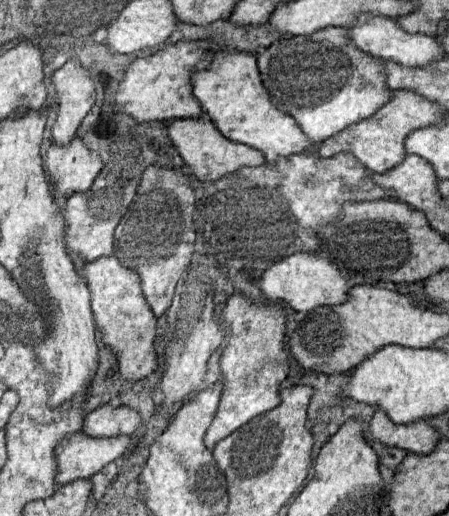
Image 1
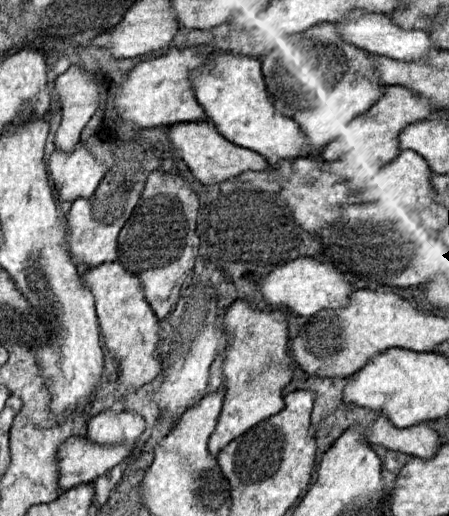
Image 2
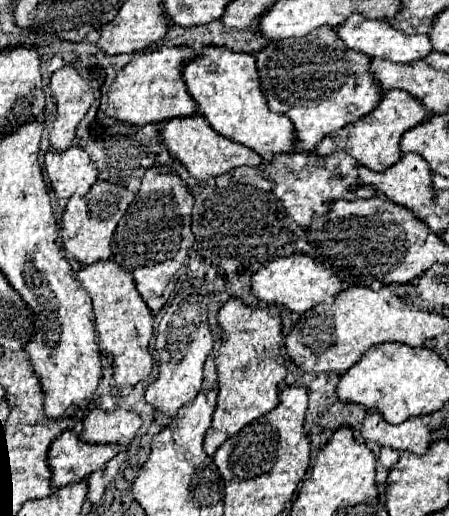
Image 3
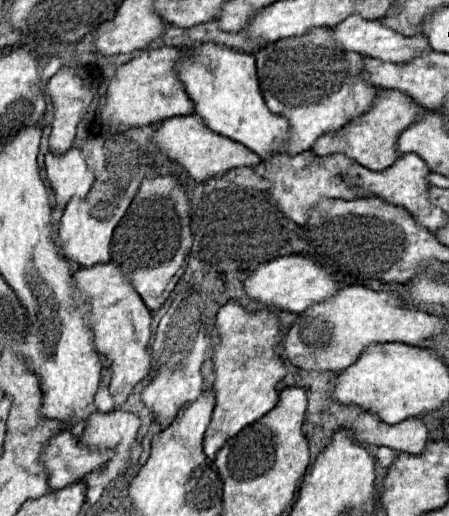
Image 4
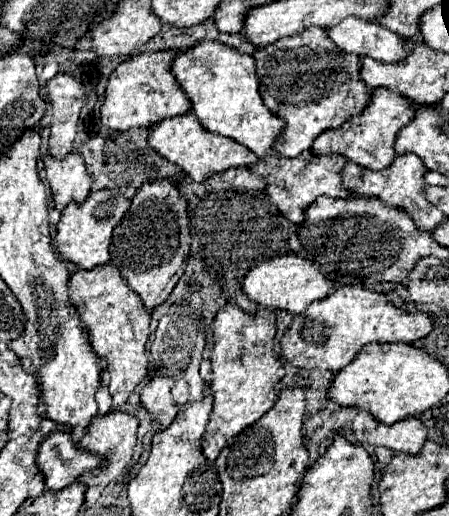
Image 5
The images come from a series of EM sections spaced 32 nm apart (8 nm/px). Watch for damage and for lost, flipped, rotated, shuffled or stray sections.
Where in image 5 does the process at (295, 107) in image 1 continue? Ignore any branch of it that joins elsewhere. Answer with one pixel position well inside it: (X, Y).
(305, 79)

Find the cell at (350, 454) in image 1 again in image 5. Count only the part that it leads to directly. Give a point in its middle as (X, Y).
(335, 508)

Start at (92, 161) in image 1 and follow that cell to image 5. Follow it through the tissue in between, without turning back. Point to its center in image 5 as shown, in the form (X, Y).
(68, 178)

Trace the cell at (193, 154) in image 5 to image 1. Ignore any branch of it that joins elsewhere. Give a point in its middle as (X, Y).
(211, 156)

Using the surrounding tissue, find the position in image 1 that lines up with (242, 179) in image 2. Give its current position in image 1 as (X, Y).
(238, 175)

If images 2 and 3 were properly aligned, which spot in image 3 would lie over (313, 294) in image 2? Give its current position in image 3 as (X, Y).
(309, 290)

